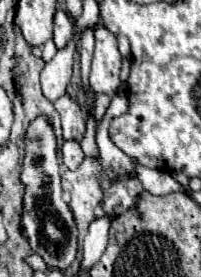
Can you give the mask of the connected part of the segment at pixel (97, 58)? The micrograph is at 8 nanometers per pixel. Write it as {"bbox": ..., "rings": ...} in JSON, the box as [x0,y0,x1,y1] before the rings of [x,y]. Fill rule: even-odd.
{"bbox":[89,25,121,97],"rings":[[[97,25],[95,55],[93,55],[93,67],[89,77],[89,83],[93,85],[95,93],[105,93],[113,97],[121,87],[119,71],[121,71],[121,55],[117,49],[117,39],[109,29]]]}

